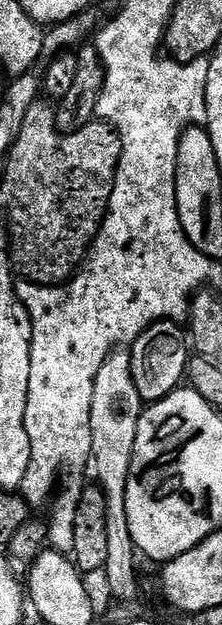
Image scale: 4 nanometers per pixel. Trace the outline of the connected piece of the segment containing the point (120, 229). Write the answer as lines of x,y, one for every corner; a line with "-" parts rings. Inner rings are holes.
126,147
126,159
120,157
120,165
118,166
116,181
110,198
110,210
106,213
106,219
102,223
102,228
98,231
98,236
94,238
88,252
88,258
81,270
75,274
68,285
41,287
38,283
27,283
25,281
17,284
20,301
28,309
32,321
32,341
30,342
32,373
28,377
28,405
24,409
24,425
30,442
30,464
20,491
26,502
34,509
44,506
54,495
54,508
50,511
50,519
48,518
48,543
53,550
70,553
73,552
76,545
76,509
80,505
80,497
84,490
82,474
85,473
86,467
88,471
92,463
92,399
100,365
104,365
104,361
113,351
119,350
123,345
133,344
134,340
139,335
144,334
152,324
177,320
179,318
177,316
178,306
182,303
181,297
178,296
178,263
199,263
202,265
206,262
204,253
200,253
200,249
196,249
192,245
192,241
188,241
188,237
180,225
178,206
176,205
176,156
174,155
174,147

